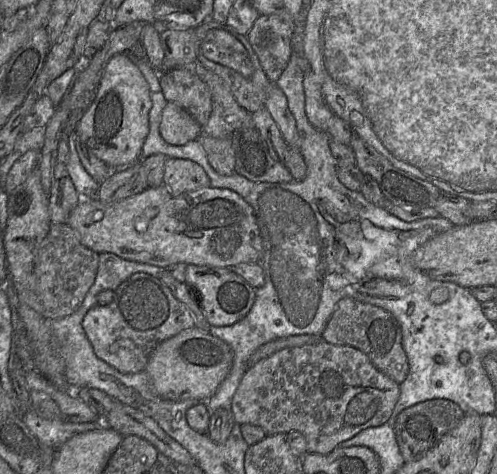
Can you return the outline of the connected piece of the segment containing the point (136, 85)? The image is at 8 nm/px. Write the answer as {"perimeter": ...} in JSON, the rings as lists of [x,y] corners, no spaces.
{"perimeter":[[[126,53],[114,55],[103,70],[93,102],[76,126],[76,136],[112,169],[127,168],[139,162],[149,133],[151,93],[134,60]]]}

